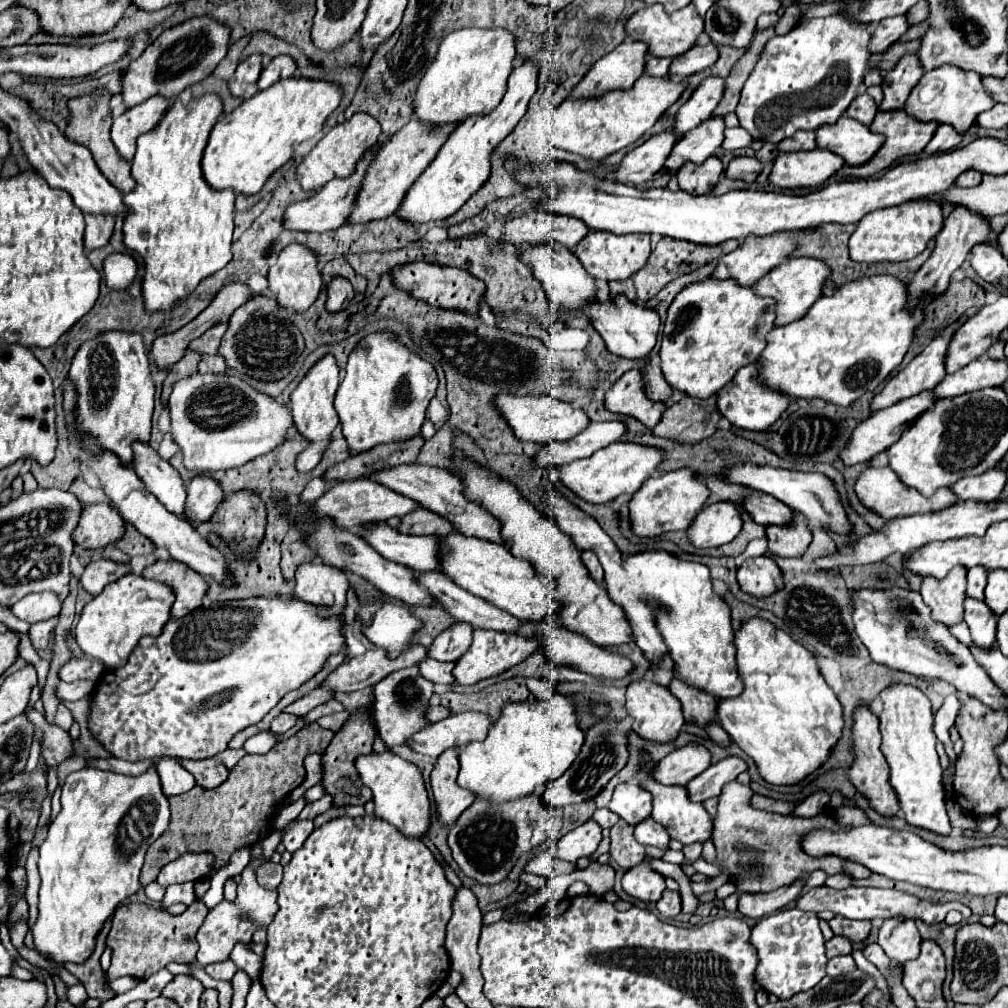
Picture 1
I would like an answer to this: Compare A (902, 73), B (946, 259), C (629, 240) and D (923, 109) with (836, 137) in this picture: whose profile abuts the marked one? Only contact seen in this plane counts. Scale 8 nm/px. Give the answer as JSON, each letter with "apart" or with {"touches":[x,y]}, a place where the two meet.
{"A":"apart","B":"apart","C":"apart","D":"apart"}

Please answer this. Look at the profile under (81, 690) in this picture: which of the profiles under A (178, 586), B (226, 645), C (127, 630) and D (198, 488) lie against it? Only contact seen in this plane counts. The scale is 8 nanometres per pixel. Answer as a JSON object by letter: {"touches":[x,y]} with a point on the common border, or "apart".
{"A":"apart","B":{"touches":[94,689]},"C":"apart","D":"apart"}

